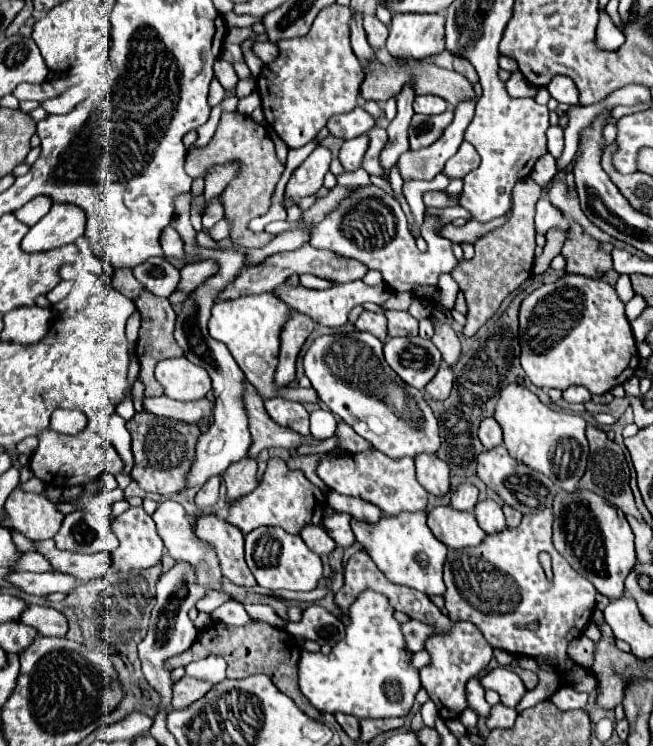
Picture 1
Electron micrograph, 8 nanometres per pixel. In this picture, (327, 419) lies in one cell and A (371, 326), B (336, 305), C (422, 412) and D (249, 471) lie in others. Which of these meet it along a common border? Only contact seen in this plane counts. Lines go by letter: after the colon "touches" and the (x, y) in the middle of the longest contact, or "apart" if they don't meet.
A: apart
B: apart
C: touches (331, 411)
D: apart

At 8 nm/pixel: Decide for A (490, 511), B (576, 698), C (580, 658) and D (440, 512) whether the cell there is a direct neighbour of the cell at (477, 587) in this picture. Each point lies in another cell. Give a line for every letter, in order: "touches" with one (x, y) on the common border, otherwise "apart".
A: touches (496, 532)
B: touches (575, 689)
C: touches (570, 657)
D: touches (468, 546)

